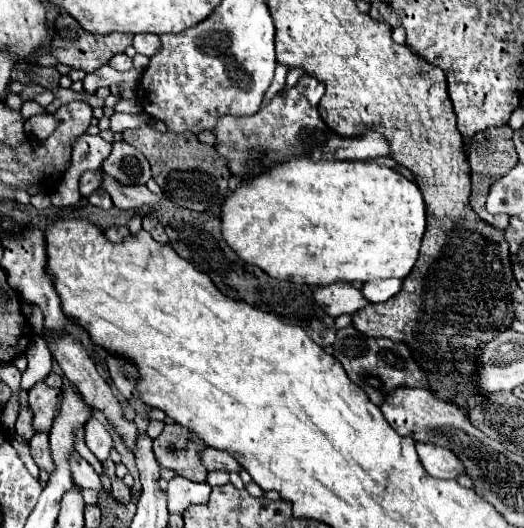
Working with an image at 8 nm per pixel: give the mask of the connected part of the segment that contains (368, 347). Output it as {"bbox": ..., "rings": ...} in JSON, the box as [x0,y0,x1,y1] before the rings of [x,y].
{"bbox":[334,327,430,405],"rings":[[[344,327],[336,333],[334,357],[342,363],[348,377],[368,395],[374,405],[382,405],[386,395],[394,393],[400,387],[418,387],[430,389],[426,381],[426,371],[414,361],[412,351],[404,343],[394,343],[384,337],[364,337],[354,327]]]}

